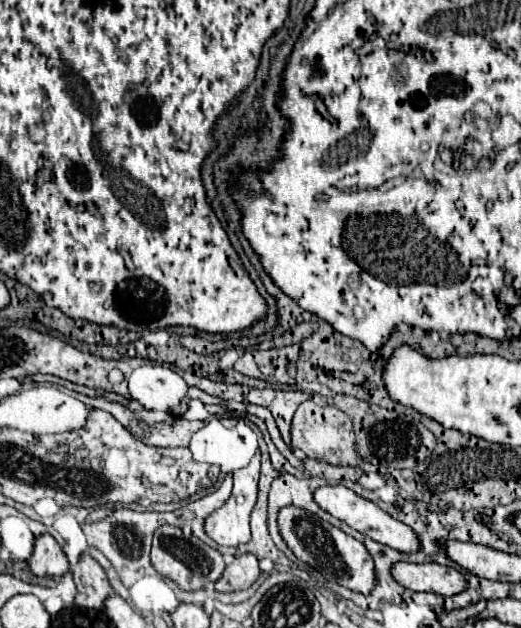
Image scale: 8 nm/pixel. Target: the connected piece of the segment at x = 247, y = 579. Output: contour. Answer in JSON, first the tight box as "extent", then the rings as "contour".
{"extent":[215,555,261,593],"contour":[[[241,555],[235,559],[233,565],[227,565],[223,577],[215,583],[215,589],[219,593],[229,593],[229,591],[241,591],[249,589],[261,575],[259,561],[255,555]]]}

